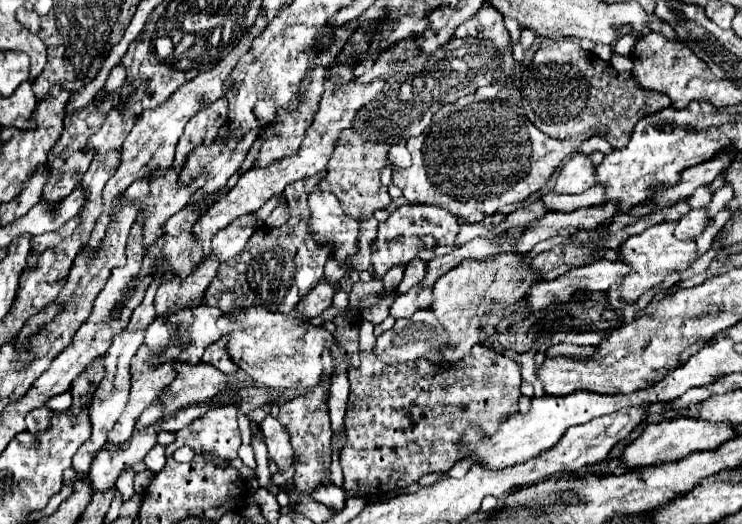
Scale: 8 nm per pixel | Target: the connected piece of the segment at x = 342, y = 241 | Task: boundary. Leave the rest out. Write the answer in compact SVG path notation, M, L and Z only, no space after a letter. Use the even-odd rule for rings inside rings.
M331 192L309 194L309 232L317 242L331 244L335 258L345 260L357 250L359 222L341 210L339 200ZM343 252L343 257L342 253Z

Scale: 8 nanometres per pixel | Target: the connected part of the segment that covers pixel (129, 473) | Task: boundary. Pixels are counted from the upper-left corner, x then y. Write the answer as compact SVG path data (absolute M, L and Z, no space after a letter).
M123 470L121 472L121 476L117 478L117 486L119 486L119 492L123 494L123 500L127 500L127 498L131 498L131 494L133 494L133 478L135 478L135 472L133 470Z

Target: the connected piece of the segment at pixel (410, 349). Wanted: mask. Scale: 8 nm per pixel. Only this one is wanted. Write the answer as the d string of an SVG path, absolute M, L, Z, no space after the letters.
M421 310L409 320L397 320L395 326L375 342L375 356L385 364L417 360L423 354L445 344L447 334L435 320L433 312Z

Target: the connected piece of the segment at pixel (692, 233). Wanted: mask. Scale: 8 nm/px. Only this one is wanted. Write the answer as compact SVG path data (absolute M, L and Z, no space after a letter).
M707 208L701 210L691 210L687 216L683 216L677 222L675 228L675 236L677 238L699 238L703 234L703 230L713 222L713 218L707 218Z

